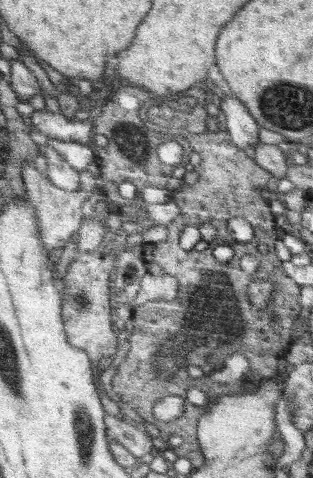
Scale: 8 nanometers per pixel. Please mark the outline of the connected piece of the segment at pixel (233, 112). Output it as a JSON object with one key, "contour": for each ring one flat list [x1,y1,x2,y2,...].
{"contour":[[218,95,218,104,226,116,226,132,231,142,250,152,259,141,261,125,253,118,247,107,238,98]]}

